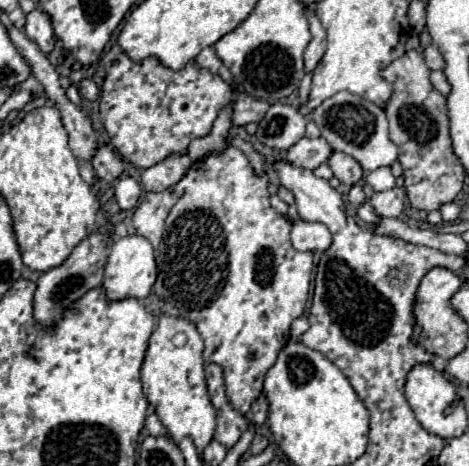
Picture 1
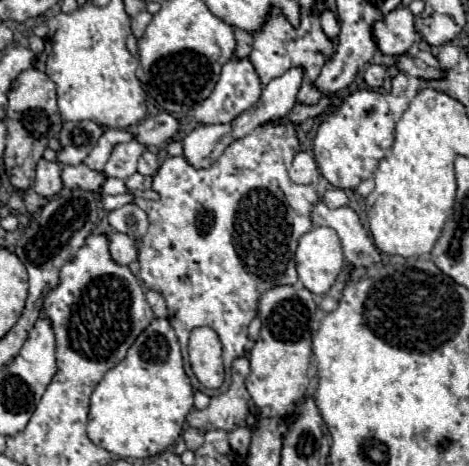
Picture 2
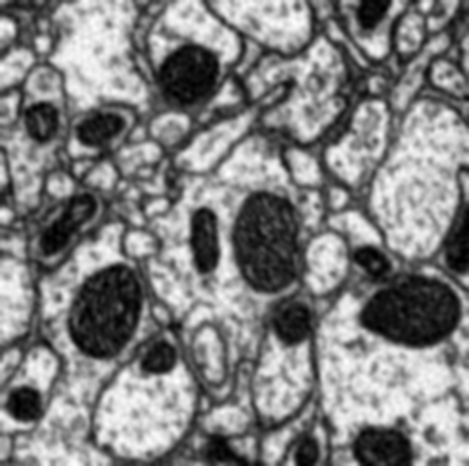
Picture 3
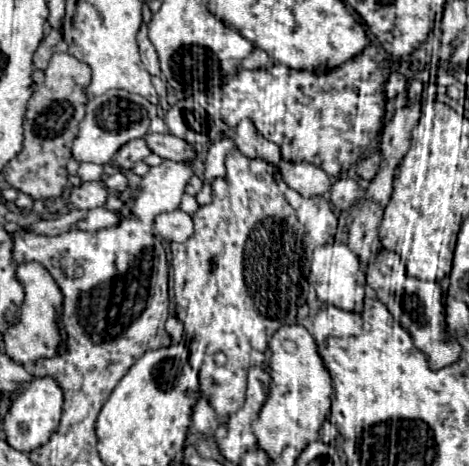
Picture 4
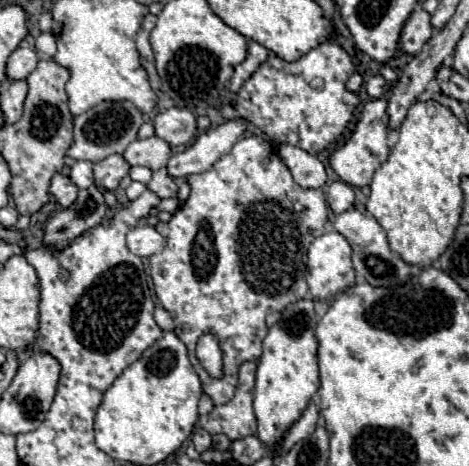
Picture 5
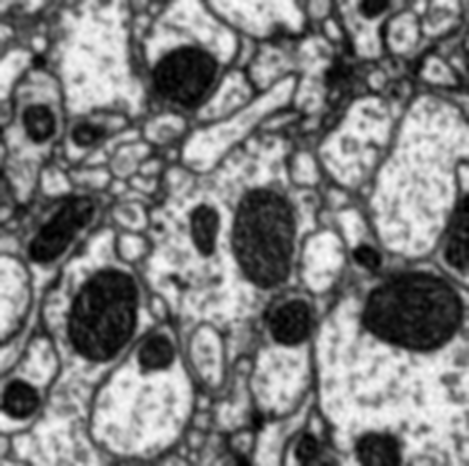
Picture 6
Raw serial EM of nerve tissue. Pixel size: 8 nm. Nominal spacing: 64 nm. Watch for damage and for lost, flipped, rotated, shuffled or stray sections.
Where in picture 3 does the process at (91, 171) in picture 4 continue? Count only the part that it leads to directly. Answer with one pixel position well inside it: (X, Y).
(79, 167)

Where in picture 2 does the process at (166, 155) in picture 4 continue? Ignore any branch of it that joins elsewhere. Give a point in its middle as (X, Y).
(124, 159)

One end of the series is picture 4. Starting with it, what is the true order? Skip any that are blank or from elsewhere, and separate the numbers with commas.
4, 1, 5, 3, 6, 2

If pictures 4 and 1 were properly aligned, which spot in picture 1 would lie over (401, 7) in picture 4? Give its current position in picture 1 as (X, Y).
(82, 16)

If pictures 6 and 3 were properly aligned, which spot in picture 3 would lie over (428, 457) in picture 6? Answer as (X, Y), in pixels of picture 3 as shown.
(428, 457)

